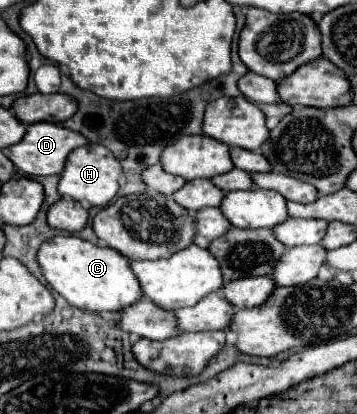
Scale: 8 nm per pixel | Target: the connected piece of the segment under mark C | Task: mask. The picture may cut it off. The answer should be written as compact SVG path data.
M53 236L43 242L37 260L47 284L71 306L89 312L115 312L137 302L143 294L129 268L129 260L113 248L99 248L77 236Z

